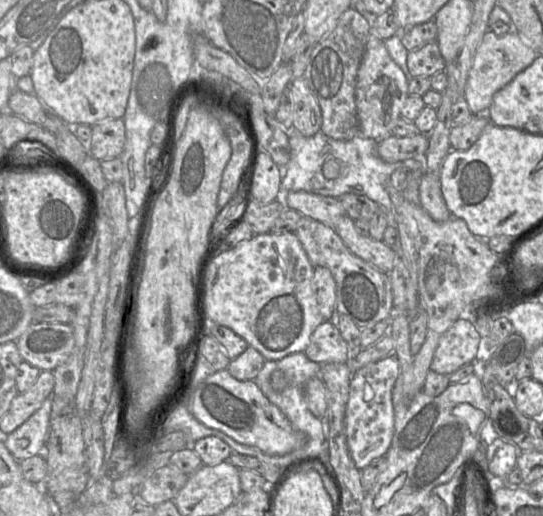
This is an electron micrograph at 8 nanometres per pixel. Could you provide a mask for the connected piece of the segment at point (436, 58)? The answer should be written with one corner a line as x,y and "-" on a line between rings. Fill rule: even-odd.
437,41
430,42
418,50
412,50
407,55
408,71
413,77
432,77
444,71
446,61
439,49

